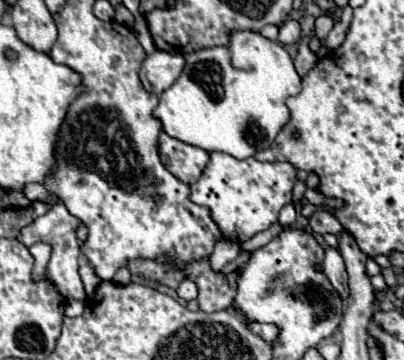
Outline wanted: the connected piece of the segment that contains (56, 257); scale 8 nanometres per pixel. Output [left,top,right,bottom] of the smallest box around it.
[19,199,87,301]

